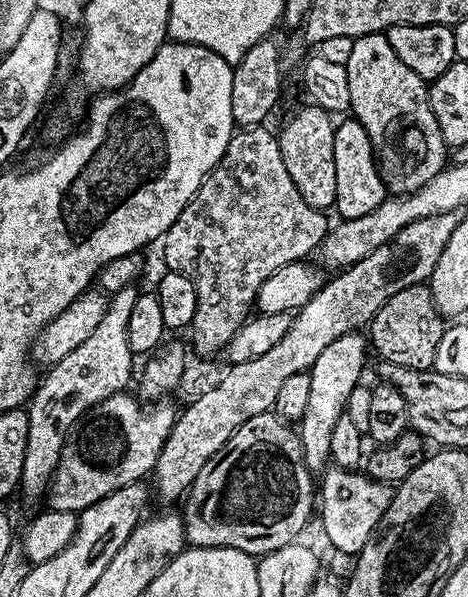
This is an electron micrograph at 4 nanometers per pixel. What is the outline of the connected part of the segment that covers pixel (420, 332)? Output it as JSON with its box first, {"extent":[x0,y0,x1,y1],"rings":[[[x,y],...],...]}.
{"extent":[368,283,444,369],"rings":[[[423,283],[396,291],[396,295],[392,295],[392,299],[388,299],[388,303],[376,311],[368,326],[368,341],[381,360],[400,367],[432,369],[443,328],[444,318],[432,299],[429,284]]]}

